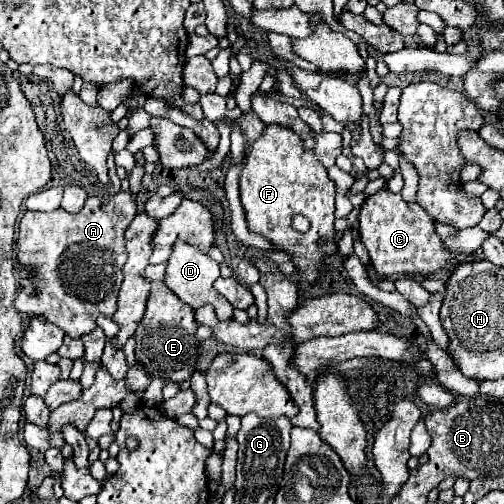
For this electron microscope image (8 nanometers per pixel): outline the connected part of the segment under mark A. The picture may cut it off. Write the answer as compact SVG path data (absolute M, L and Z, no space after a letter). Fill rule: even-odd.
M119 191L113 197L87 197L79 213L67 213L55 209L49 213L25 211L19 223L17 237L17 261L21 265L21 291L15 299L15 309L29 317L41 317L47 323L55 323L65 335L79 339L97 327L95 319L99 313L111 317L117 309L117 291L123 279L123 265L127 259L125 251L125 229L137 215L137 205L129 191Z

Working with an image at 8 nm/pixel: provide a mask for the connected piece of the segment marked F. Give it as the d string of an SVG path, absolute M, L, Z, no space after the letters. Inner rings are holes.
M271 123L265 127L263 135L247 147L239 175L239 189L249 231L265 235L273 245L287 251L299 269L291 279L299 289L309 287L315 279L319 279L323 259L337 249L333 239L335 183L327 177L327 169L321 167L313 151L303 147L303 139L295 131ZM295 213L309 219L311 229L307 233L297 233L291 227L291 217ZM323 237L327 243L321 245L319 241Z

